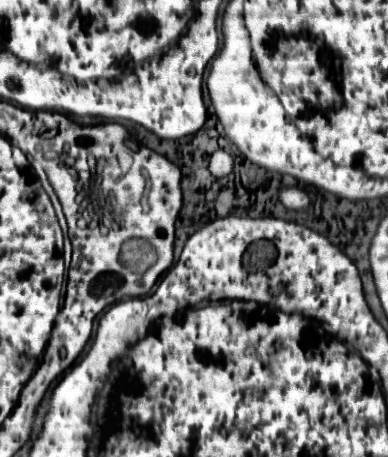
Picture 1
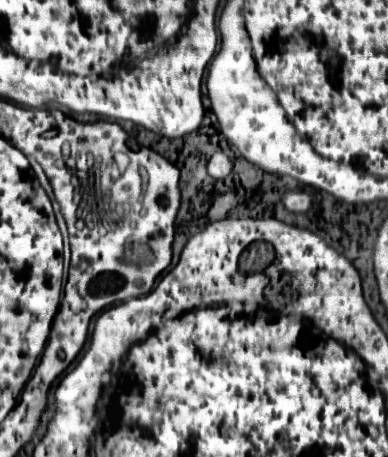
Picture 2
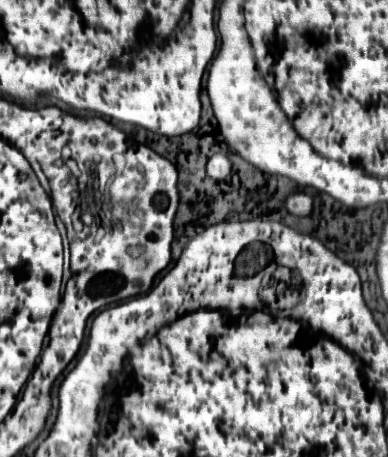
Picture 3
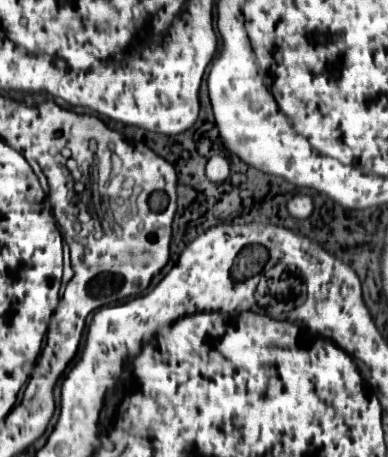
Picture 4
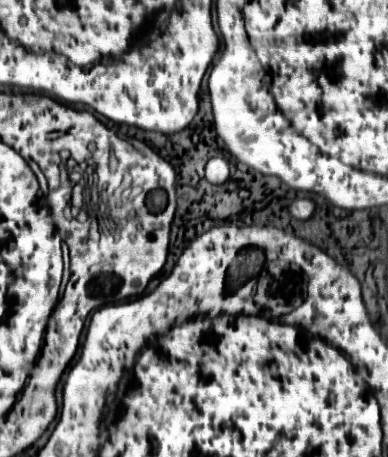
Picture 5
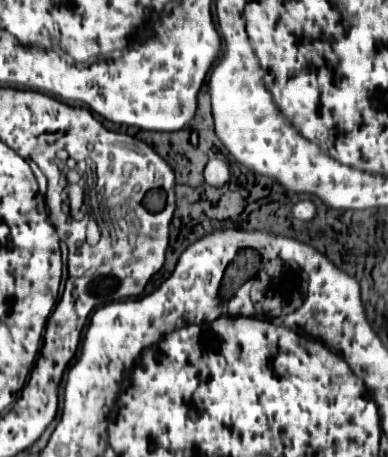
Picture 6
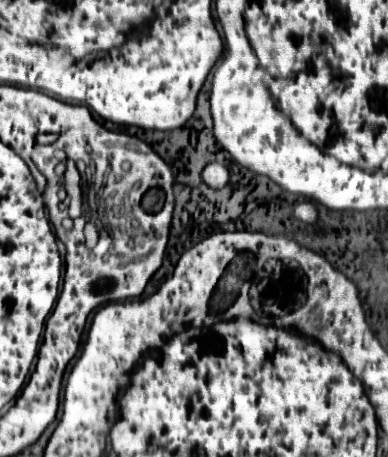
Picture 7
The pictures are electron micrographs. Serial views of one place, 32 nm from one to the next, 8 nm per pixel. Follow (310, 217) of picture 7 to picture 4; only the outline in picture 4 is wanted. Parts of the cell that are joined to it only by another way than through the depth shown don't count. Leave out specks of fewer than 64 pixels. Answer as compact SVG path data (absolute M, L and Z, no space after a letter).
M294 196L290 202L288 202L288 212L294 216L294 218L308 218L312 214L314 208L313 200L310 196Z

